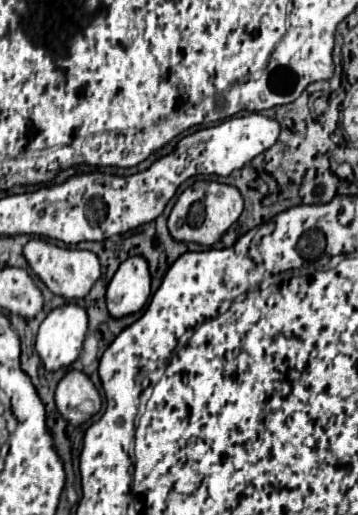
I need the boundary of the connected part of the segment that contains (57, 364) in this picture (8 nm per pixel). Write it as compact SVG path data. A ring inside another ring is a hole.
M66 303L48 313L36 335L36 351L48 371L72 365L88 331L84 307Z

